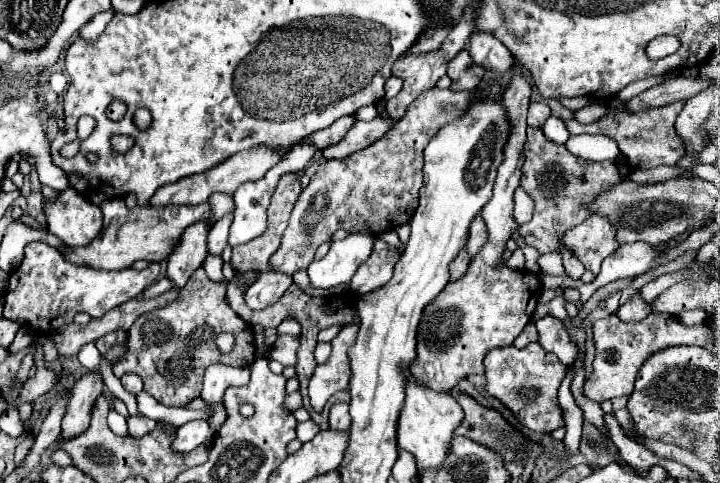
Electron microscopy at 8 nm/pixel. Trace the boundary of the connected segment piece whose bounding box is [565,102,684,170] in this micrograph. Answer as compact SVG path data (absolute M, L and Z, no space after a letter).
M672 102L662 108L652 108L640 114L626 114L620 112L618 116L606 116L598 120L598 124L584 125L575 119L565 121L571 135L579 134L604 134L608 138L614 138L618 142L620 152L630 162L630 166L636 170L650 170L656 166L674 166L684 156L682 138L674 130L676 116L684 108L684 102Z

